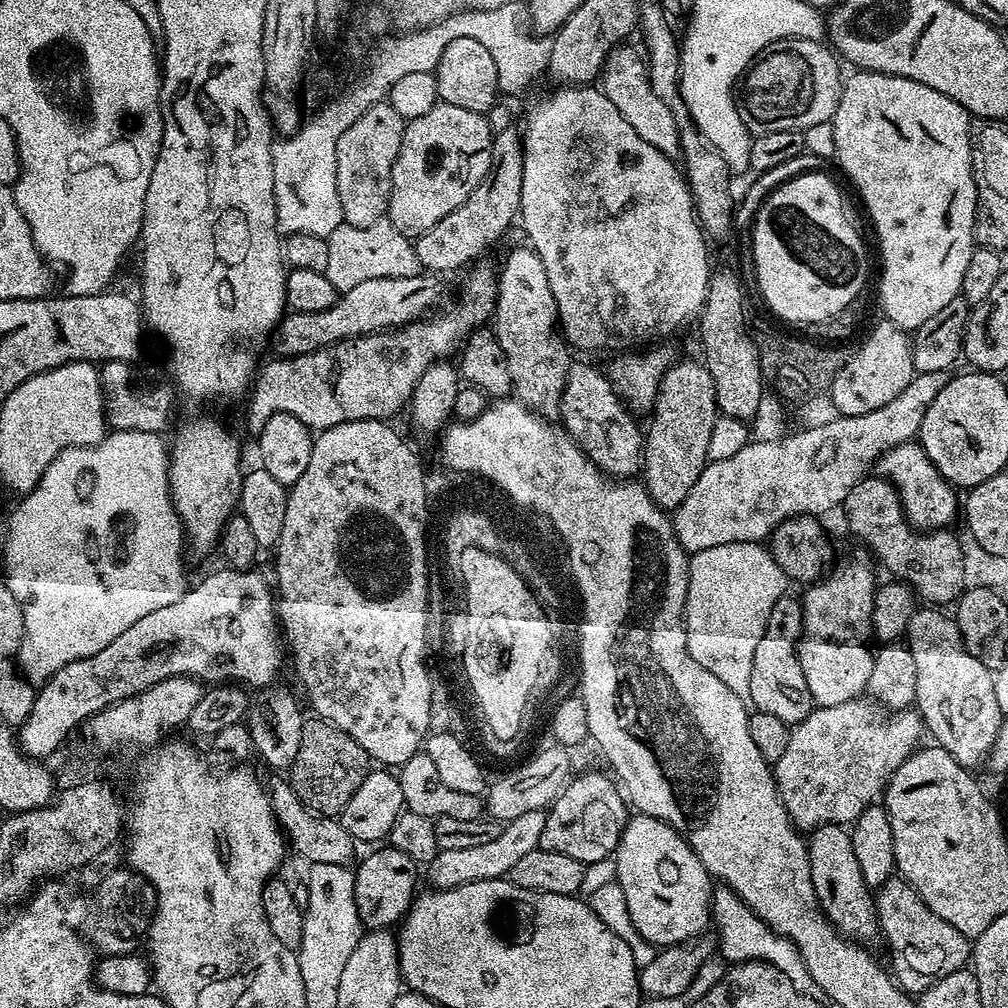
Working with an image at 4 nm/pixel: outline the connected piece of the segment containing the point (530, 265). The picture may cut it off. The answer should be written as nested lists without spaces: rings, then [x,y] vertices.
[[[523,246],[524,248],[516,248],[504,260],[504,265],[499,265],[498,279],[496,281],[496,311],[490,317],[490,327],[493,334],[498,338],[498,346],[502,346],[502,354],[506,354],[506,362],[510,370],[510,378],[512,379],[512,392],[515,399],[521,400],[527,404],[533,412],[545,417],[552,418],[559,413],[560,410],[560,395],[566,386],[566,378],[568,377],[568,367],[574,363],[573,357],[568,357],[570,353],[570,345],[564,338],[564,333],[558,327],[560,322],[560,315],[556,309],[554,302],[554,294],[550,294],[550,282],[546,278],[546,266],[542,266],[542,258],[538,258],[538,254],[531,248],[531,246]]]

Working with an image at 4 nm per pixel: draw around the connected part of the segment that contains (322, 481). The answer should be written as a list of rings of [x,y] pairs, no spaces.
[[[355,420],[355,421],[354,421],[354,422],[342,422],[342,423],[341,423],[341,424],[339,424],[339,425],[338,425],[338,426],[334,426],[334,427],[333,427],[333,428],[325,428],[325,429],[323,429],[323,431],[321,431],[321,432],[320,432],[320,433],[319,433],[319,435],[317,435],[317,436],[316,436],[316,437],[315,437],[315,439],[313,439],[313,441],[312,441],[312,449],[311,449],[311,450],[310,450],[310,462],[309,462],[309,464],[308,464],[308,465],[307,465],[307,466],[306,466],[306,471],[305,471],[305,472],[304,472],[304,473],[302,473],[302,478],[298,478],[298,482],[294,482],[294,483],[293,483],[293,484],[292,484],[292,485],[290,485],[290,487],[289,487],[289,488],[288,488],[288,501],[287,501],[287,502],[286,502],[286,518],[285,518],[285,520],[283,520],[283,521],[282,521],[282,534],[281,534],[281,535],[280,535],[280,540],[279,540],[279,542],[278,542],[278,543],[277,543],[277,544],[276,544],[276,546],[275,546],[275,549],[274,549],[274,555],[276,555],[276,584],[275,584],[275,580],[274,580],[274,588],[275,588],[275,591],[276,591],[276,592],[277,592],[277,593],[278,593],[278,624],[279,624],[279,627],[280,627],[280,628],[281,628],[281,629],[282,629],[282,636],[283,636],[283,639],[284,639],[284,640],[285,640],[285,641],[286,641],[286,644],[287,644],[287,647],[288,647],[288,644],[289,644],[289,646],[290,646],[290,647],[292,647],[292,664],[293,664],[293,666],[294,666],[294,667],[296,667],[296,676],[297,676],[297,678],[298,678],[298,679],[300,679],[300,680],[301,680],[301,682],[302,682],[302,683],[304,683],[304,690],[305,690],[305,692],[306,692],[306,693],[307,693],[307,694],[308,694],[308,700],[309,700],[309,702],[310,702],[310,703],[312,703],[312,708],[313,708],[313,710],[314,710],[314,711],[316,711],[316,712],[313,712],[313,713],[315,713],[315,715],[316,715],[316,716],[317,716],[317,717],[319,717],[319,719],[322,719],[322,720],[325,720],[325,721],[326,721],[326,722],[330,722],[330,723],[331,723],[331,724],[333,724],[333,725],[334,725],[334,726],[338,726],[338,730],[346,730],[346,734],[350,734],[350,738],[354,738],[354,742],[358,742],[358,746],[362,746],[362,750],[366,750],[366,754],[367,754],[367,755],[368,755],[368,756],[369,756],[369,757],[370,757],[370,758],[371,758],[371,759],[372,759],[372,760],[373,760],[373,761],[375,761],[375,763],[376,763],[376,760],[377,760],[377,762],[378,762],[378,763],[380,763],[380,764],[377,764],[377,765],[380,765],[380,766],[392,766],[392,765],[388,765],[388,764],[393,764],[393,766],[399,766],[399,765],[401,765],[401,764],[405,764],[405,762],[407,762],[407,761],[408,761],[408,760],[409,760],[409,759],[410,759],[410,758],[414,758],[414,754],[415,754],[415,753],[416,753],[416,752],[418,752],[418,751],[421,751],[421,749],[423,749],[423,748],[424,748],[424,747],[425,747],[425,744],[426,744],[426,741],[427,741],[427,739],[428,739],[428,737],[429,737],[429,735],[430,735],[430,733],[429,733],[429,730],[428,730],[428,727],[429,727],[429,726],[430,726],[430,694],[431,694],[431,693],[432,693],[432,684],[433,684],[433,682],[432,682],[432,673],[431,673],[431,671],[430,671],[430,664],[429,664],[429,661],[428,661],[428,660],[427,660],[427,659],[426,659],[426,637],[427,637],[427,636],[428,636],[428,635],[429,635],[429,632],[430,632],[430,540],[429,540],[429,537],[428,537],[428,535],[429,535],[429,532],[430,532],[430,497],[429,497],[429,498],[428,498],[428,484],[427,484],[427,482],[426,482],[426,481],[424,481],[424,468],[423,468],[423,466],[422,466],[422,465],[420,465],[420,460],[419,460],[419,458],[418,458],[418,457],[416,457],[416,452],[415,452],[415,450],[414,450],[414,449],[412,449],[412,448],[411,448],[411,446],[410,446],[410,445],[408,445],[408,444],[407,444],[407,442],[406,442],[406,441],[404,441],[404,440],[403,440],[403,438],[402,438],[402,437],[400,437],[400,436],[399,436],[399,434],[398,434],[398,433],[396,433],[396,432],[395,432],[395,430],[394,430],[394,429],[392,429],[392,428],[391,428],[391,426],[390,426],[390,425],[391,425],[391,423],[388,423],[388,422],[385,422],[385,421],[383,421],[383,420]]]

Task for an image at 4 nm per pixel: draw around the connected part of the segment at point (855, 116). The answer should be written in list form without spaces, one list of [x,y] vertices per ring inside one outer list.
[[[863,70],[853,71],[853,76],[843,81],[840,90],[840,101],[838,102],[838,110],[833,114],[830,123],[834,126],[834,146],[836,147],[835,159],[840,160],[840,168],[846,175],[852,179],[854,187],[860,191],[860,196],[864,199],[864,208],[868,211],[870,219],[876,223],[876,236],[880,239],[880,264],[884,269],[880,272],[880,308],[884,311],[883,315],[891,324],[905,330],[915,330],[922,326],[922,322],[927,322],[929,318],[934,318],[934,314],[938,314],[938,310],[942,310],[942,306],[946,306],[954,299],[960,296],[960,287],[962,286],[962,277],[966,274],[966,265],[970,263],[972,250],[976,235],[974,234],[974,222],[976,221],[976,187],[974,186],[974,174],[972,173],[972,133],[974,131],[973,121],[970,119],[970,113],[958,102],[954,102],[954,98],[950,98],[946,94],[938,94],[938,90],[934,90],[930,86],[922,86],[922,82],[914,82],[910,78],[902,78],[901,76],[891,76],[890,74],[882,74],[881,72],[866,72]]]

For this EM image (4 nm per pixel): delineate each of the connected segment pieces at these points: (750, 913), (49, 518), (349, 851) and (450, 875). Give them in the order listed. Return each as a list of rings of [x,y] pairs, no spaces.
[[[717,883],[713,887],[711,923],[714,925],[715,939],[718,941],[719,955],[729,965],[745,964],[747,960],[764,960],[767,964],[773,964],[778,970],[782,970],[782,974],[786,974],[790,982],[794,982],[794,986],[802,990],[802,994],[814,998],[821,1006],[829,1003],[828,995],[810,976],[810,970],[806,968],[806,962],[794,946],[794,942],[773,932],[770,925],[762,922],[762,918],[758,918],[758,914],[754,914],[754,910],[750,910],[750,906],[742,902],[742,898],[738,898],[738,894],[729,884]]]
[[[109,431],[98,444],[74,446],[62,450],[50,466],[42,474],[38,486],[23,497],[24,500],[12,512],[8,520],[8,537],[4,540],[4,572],[3,579],[10,586],[10,594],[18,598],[24,615],[24,641],[18,653],[18,667],[25,678],[40,686],[51,680],[62,666],[75,660],[90,658],[90,654],[98,654],[98,650],[110,646],[118,634],[130,630],[138,618],[146,618],[146,614],[154,614],[154,610],[162,610],[162,606],[170,606],[170,602],[178,602],[186,591],[184,584],[184,552],[186,553],[186,537],[184,524],[172,505],[172,492],[168,489],[168,453],[169,445],[164,445],[165,437],[158,432]]]
[[[287,779],[278,781],[274,786],[271,785],[270,795],[276,823],[280,825],[291,851],[293,848],[302,859],[308,860],[309,865],[343,864],[348,866],[357,859],[357,841],[353,840],[351,834],[340,825],[339,819],[335,816],[322,816],[319,812],[311,812],[298,798],[298,794],[292,789]]]
[[[547,811],[522,814],[522,818],[507,821],[501,827],[498,838],[491,842],[482,842],[478,846],[469,846],[459,850],[439,850],[436,857],[427,865],[428,876],[437,889],[457,888],[470,882],[499,880],[507,877],[508,871],[530,850],[540,847],[542,830],[546,826]]]

